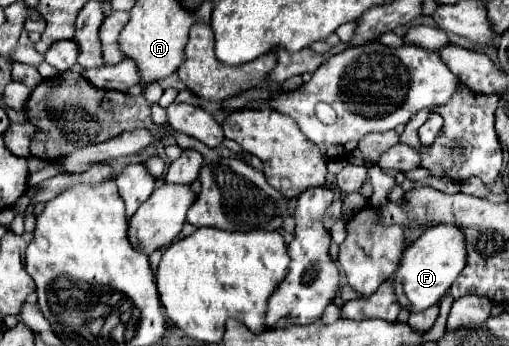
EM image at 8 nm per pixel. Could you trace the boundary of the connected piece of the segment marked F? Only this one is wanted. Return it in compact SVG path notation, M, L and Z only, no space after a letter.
M436 225L426 229L414 243L406 247L402 253L402 263L398 271L394 273L394 283L402 283L402 291L406 299L398 299L398 305L402 309L408 309L410 313L424 311L440 301L442 295L448 293L454 279L462 273L466 267L466 243L460 227L454 225Z

